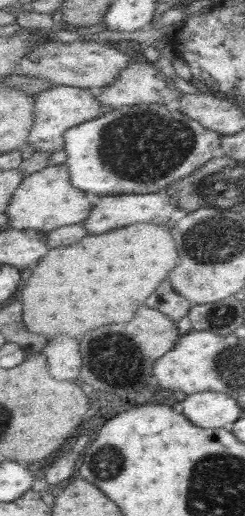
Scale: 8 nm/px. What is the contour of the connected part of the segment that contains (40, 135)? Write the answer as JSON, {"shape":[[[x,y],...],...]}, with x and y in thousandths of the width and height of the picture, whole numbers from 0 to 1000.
{"shape":[[[224,165],[212,172],[147,184],[147,196],[151,233],[118,279],[143,293],[204,295],[208,298],[269,293],[269,256],[282,250],[384,234],[441,217],[400,178],[359,171]]]}

